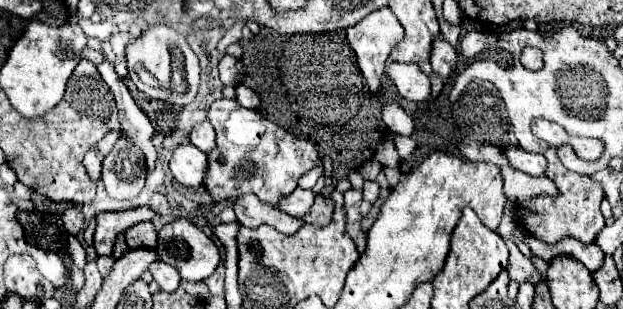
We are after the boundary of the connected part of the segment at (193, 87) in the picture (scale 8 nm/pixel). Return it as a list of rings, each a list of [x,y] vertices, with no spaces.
[[[151,26],[141,34],[141,38],[127,46],[127,70],[137,90],[143,92],[149,100],[163,100],[183,108],[197,96],[199,60],[189,48],[187,40],[167,26]]]

